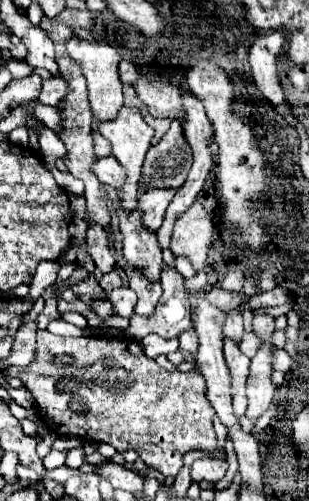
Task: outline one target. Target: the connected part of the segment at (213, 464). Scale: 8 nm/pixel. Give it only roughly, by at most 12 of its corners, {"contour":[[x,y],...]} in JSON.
{"contour":[[218,459],[192,463],[194,481],[220,481],[228,463]]}

